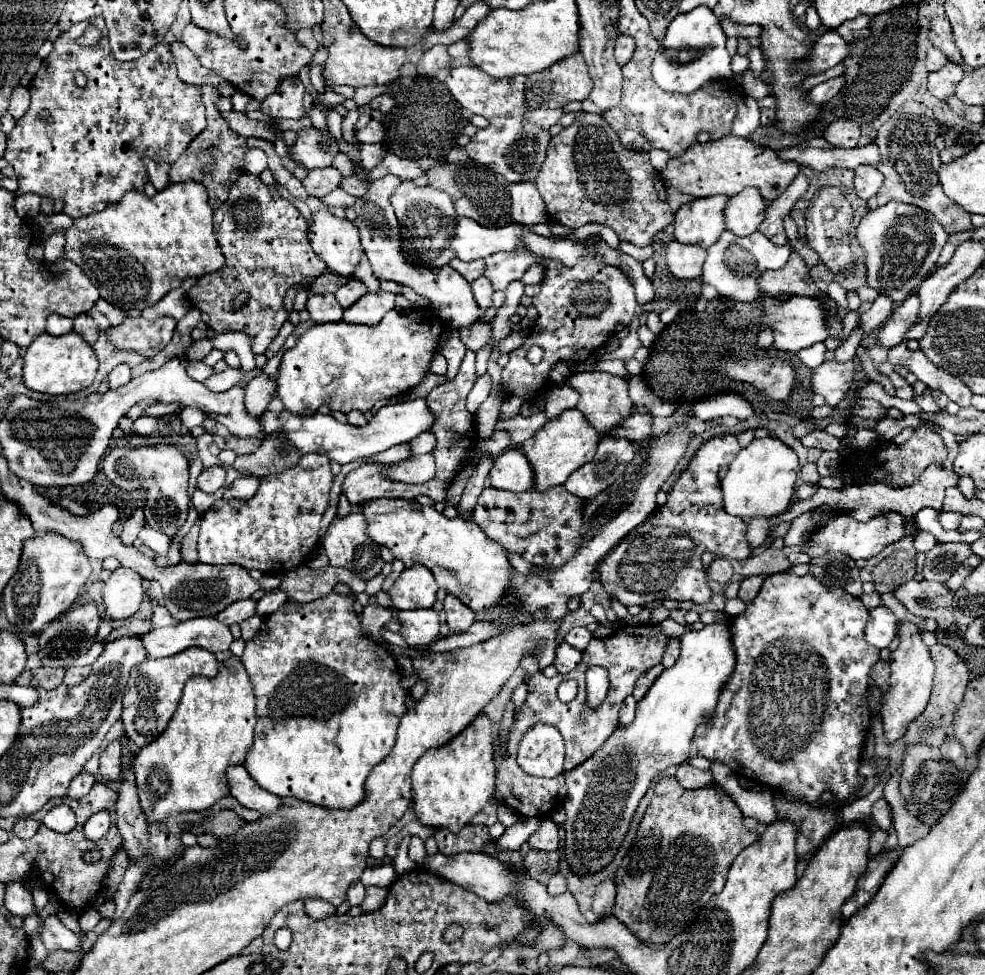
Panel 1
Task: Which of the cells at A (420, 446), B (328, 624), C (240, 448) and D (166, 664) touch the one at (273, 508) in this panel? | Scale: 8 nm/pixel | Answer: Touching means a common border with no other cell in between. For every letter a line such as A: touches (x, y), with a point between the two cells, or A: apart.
A: apart
B: apart
C: apart
D: apart

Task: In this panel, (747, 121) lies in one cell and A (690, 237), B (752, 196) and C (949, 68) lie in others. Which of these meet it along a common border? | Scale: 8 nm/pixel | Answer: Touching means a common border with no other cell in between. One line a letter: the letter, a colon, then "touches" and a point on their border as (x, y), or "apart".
A: apart
B: apart
C: apart

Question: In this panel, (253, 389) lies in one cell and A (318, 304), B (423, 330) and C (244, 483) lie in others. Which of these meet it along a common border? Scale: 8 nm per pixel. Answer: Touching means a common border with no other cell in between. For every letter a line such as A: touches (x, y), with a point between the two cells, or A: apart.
A: apart
B: touches (277, 384)
C: apart

